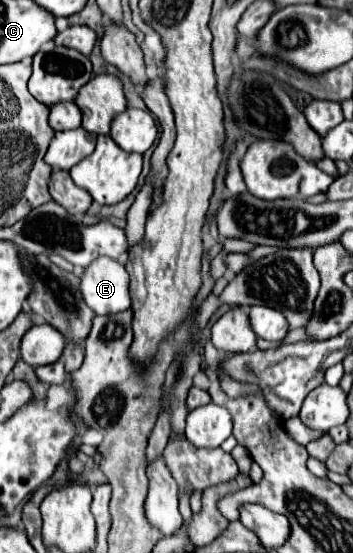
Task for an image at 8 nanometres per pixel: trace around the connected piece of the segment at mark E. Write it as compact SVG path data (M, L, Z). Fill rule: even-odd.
M95 259L81 275L81 295L97 315L129 309L129 275L125 267L115 259Z

